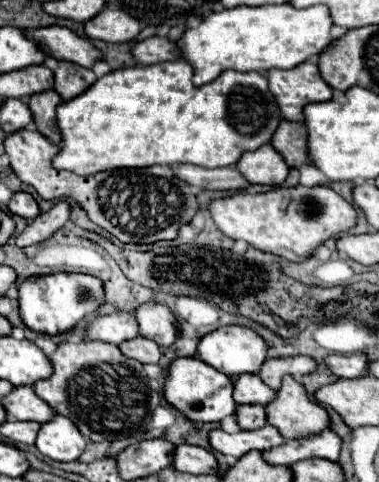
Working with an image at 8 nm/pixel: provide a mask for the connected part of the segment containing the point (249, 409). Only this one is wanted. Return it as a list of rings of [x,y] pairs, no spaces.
[[[238,405],[236,419],[240,429],[248,429],[248,431],[254,431],[266,425],[266,415],[262,405]]]

